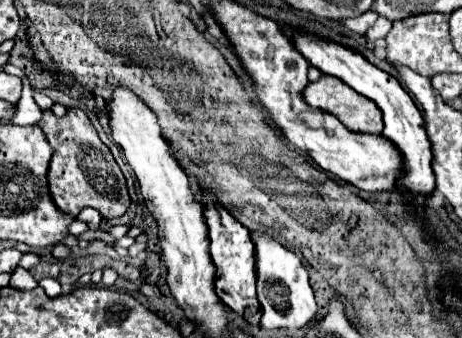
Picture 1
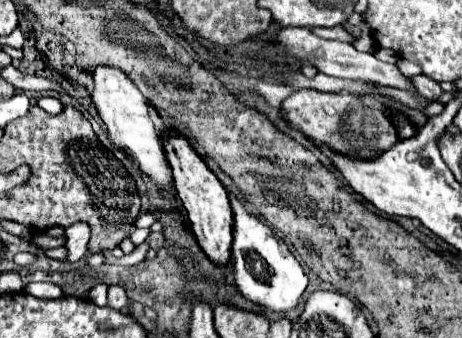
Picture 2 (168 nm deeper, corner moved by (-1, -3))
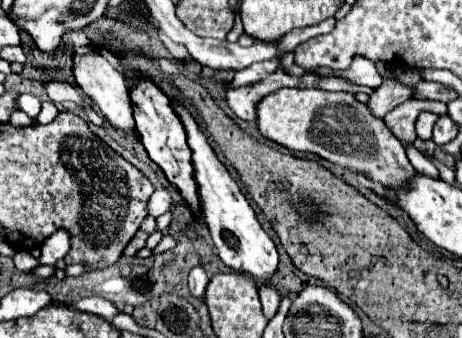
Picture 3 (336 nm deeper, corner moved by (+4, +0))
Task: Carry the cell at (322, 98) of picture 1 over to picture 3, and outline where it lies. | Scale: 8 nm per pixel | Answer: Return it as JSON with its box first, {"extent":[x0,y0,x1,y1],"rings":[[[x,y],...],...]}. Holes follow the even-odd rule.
{"extent":[257,89,417,187],"rings":[[[279,89],[257,103],[257,127],[265,139],[275,141],[281,147],[315,153],[329,163],[363,173],[385,187],[393,187],[393,183],[401,183],[401,179],[417,175],[401,143],[391,135],[383,121],[375,119],[363,103],[355,101],[355,95],[351,93]]]}

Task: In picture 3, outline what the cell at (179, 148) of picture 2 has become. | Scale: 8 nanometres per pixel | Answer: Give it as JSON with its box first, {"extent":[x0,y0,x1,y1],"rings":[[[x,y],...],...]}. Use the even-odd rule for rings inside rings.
{"extent":[129,73,201,215],"rings":[[[143,73],[137,75],[137,85],[129,89],[131,93],[131,105],[133,105],[133,115],[135,115],[135,131],[139,135],[139,141],[147,149],[151,161],[155,161],[167,175],[169,183],[175,185],[185,201],[189,203],[191,211],[195,215],[201,213],[199,209],[199,199],[197,199],[197,185],[193,179],[193,163],[191,163],[191,149],[187,145],[187,135],[183,129],[181,119],[175,115],[169,97]]]}

